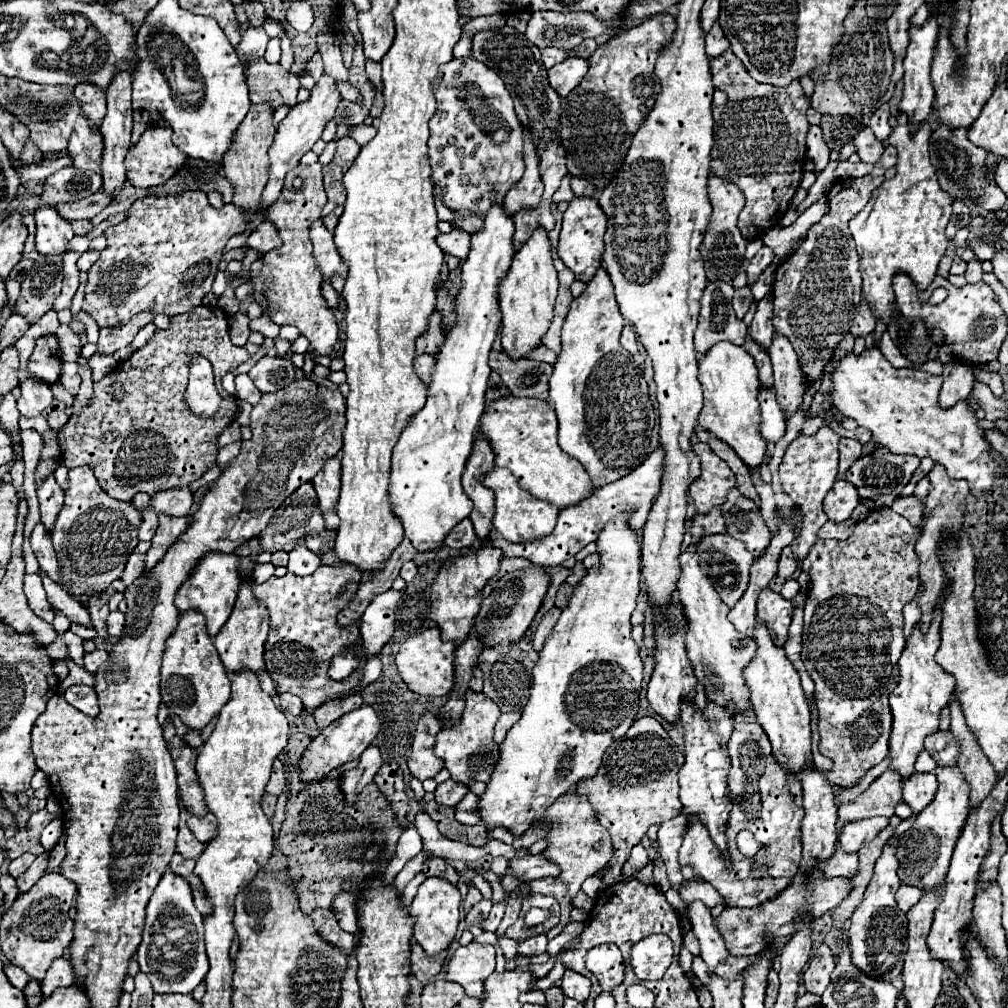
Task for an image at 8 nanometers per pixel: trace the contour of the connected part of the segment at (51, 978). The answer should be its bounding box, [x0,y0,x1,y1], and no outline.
[41,957,73,997]

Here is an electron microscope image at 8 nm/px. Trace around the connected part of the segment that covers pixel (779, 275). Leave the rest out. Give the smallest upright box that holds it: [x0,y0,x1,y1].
[773,145,897,381]

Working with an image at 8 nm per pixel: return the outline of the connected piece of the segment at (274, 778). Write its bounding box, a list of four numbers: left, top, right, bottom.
[265,759,285,795]

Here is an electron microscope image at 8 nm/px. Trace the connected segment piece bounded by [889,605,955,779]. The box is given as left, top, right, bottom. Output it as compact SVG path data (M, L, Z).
M937 605L929 631L923 635L919 627L913 629L913 635L899 659L899 669L901 669L899 683L889 697L893 713L893 727L889 737L889 759L891 759L889 769L899 773L901 779L909 779L909 775L913 775L913 765L919 751L923 751L923 741L927 735L931 735L931 731L939 731L939 713L943 707L949 705L955 689L955 679L949 673L945 673L933 659L941 641L939 621L941 621L941 607Z

